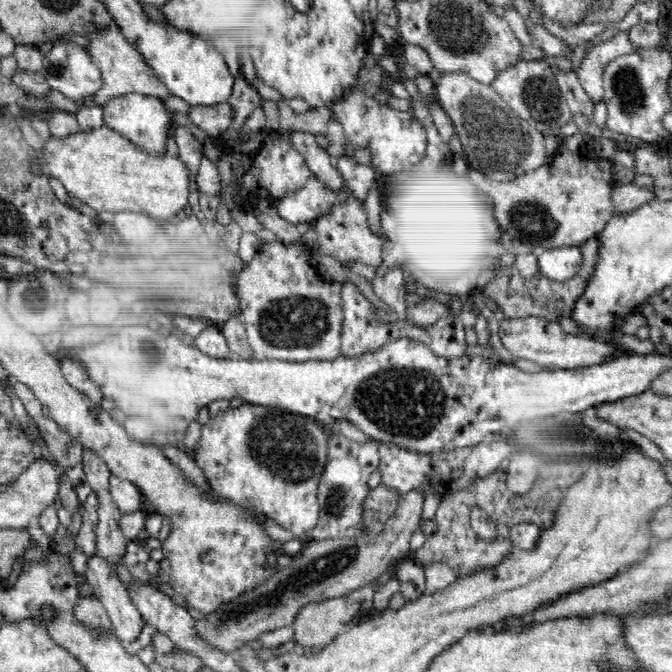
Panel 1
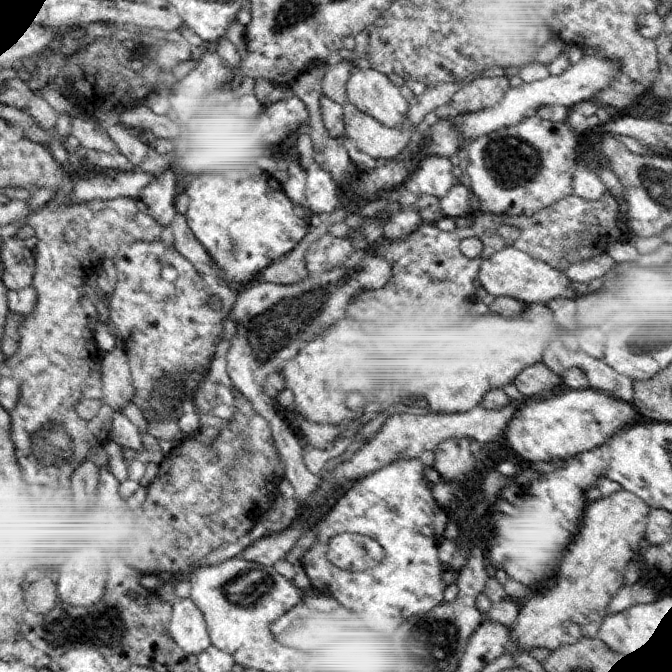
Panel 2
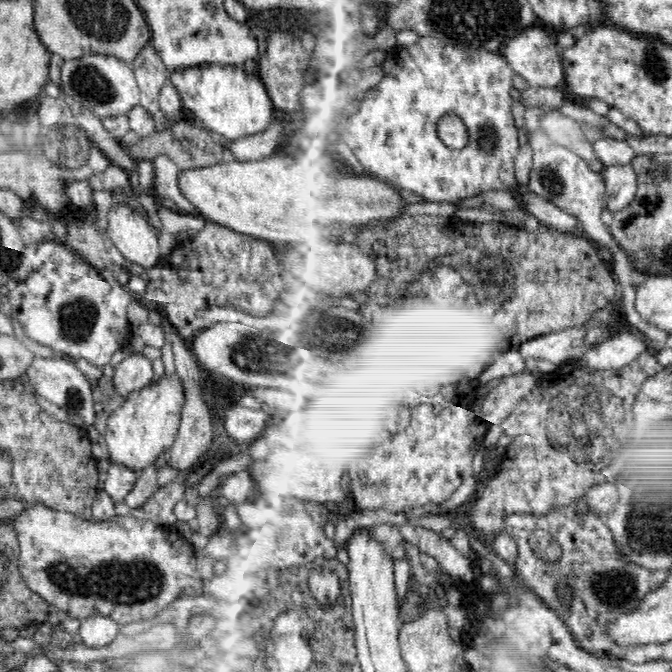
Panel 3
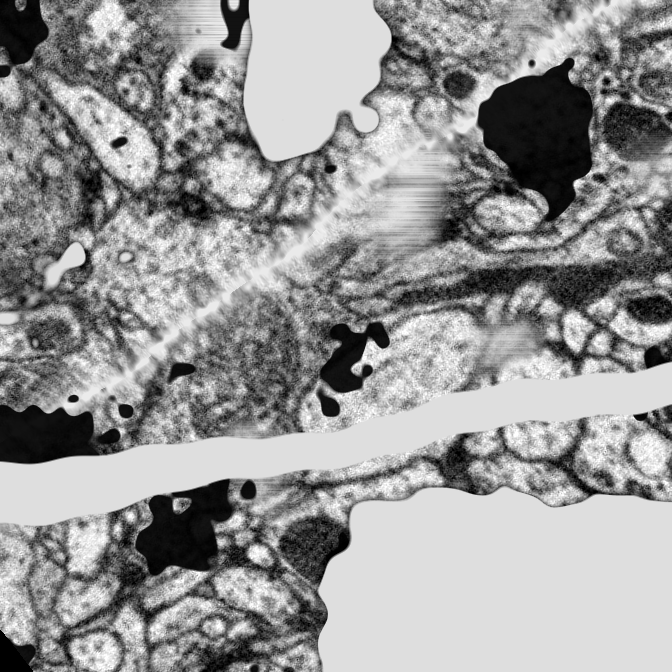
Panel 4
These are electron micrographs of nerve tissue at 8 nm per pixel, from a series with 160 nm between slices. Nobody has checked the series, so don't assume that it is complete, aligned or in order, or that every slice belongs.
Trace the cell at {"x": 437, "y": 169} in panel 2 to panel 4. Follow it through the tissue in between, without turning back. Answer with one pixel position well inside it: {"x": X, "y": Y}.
{"x": 431, "y": 112}

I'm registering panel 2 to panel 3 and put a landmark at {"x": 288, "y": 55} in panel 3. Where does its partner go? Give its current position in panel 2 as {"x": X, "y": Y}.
{"x": 533, "y": 504}

